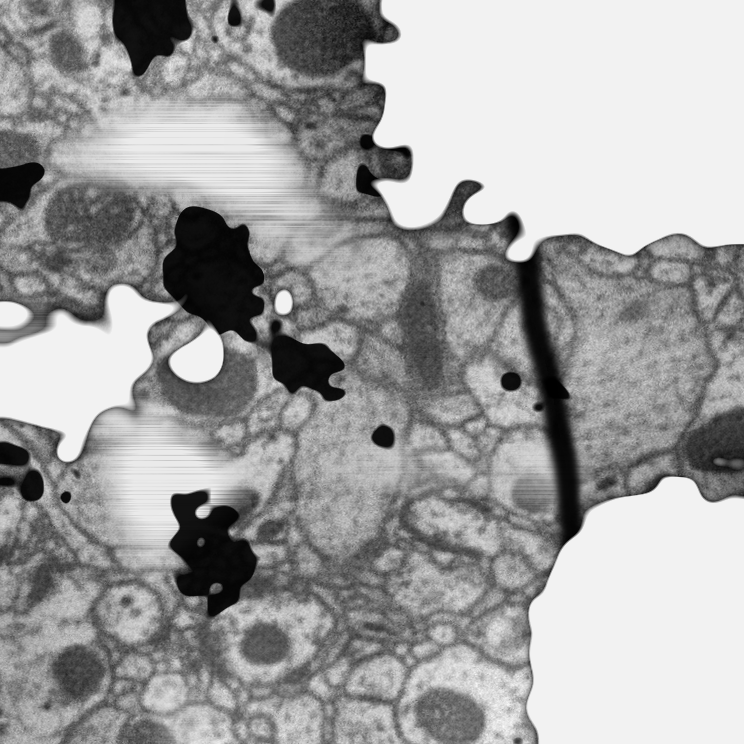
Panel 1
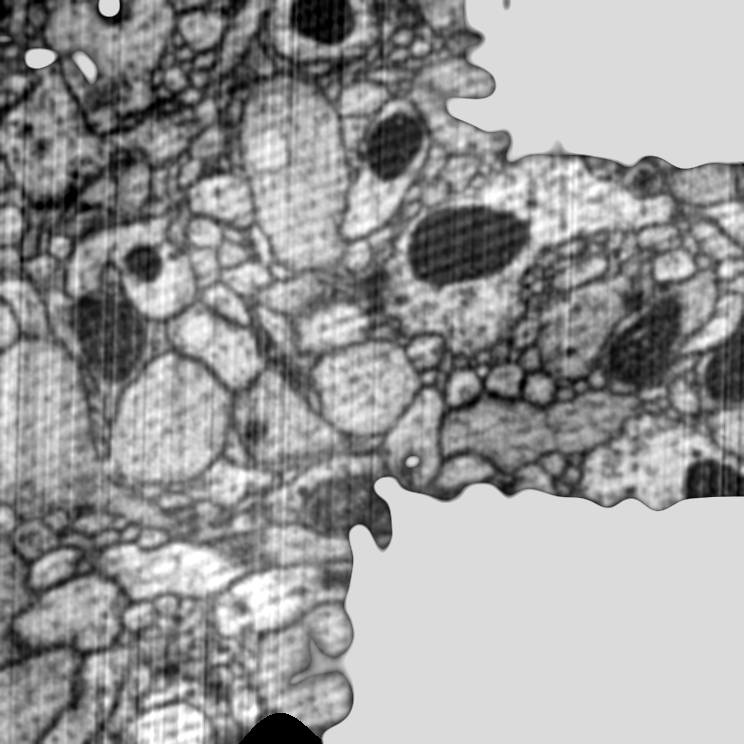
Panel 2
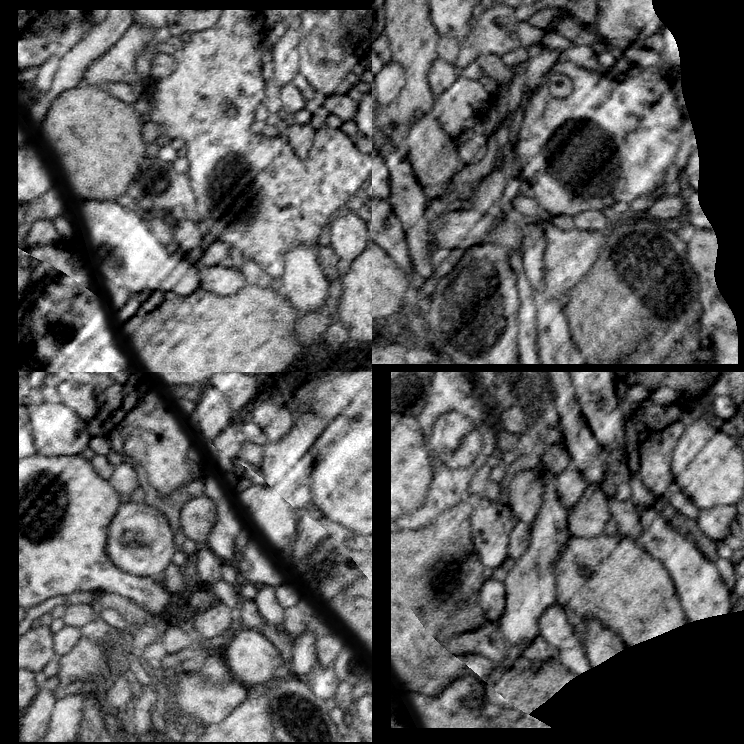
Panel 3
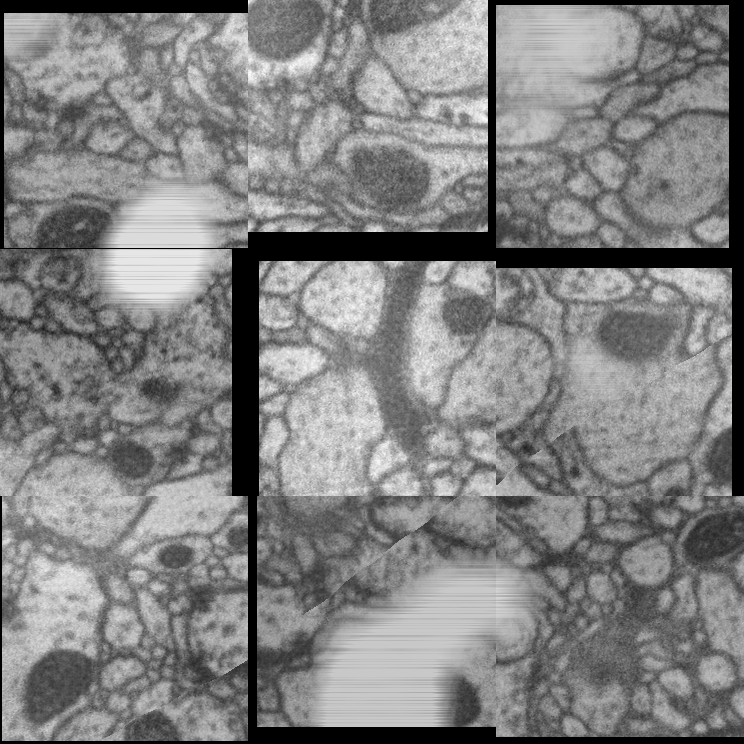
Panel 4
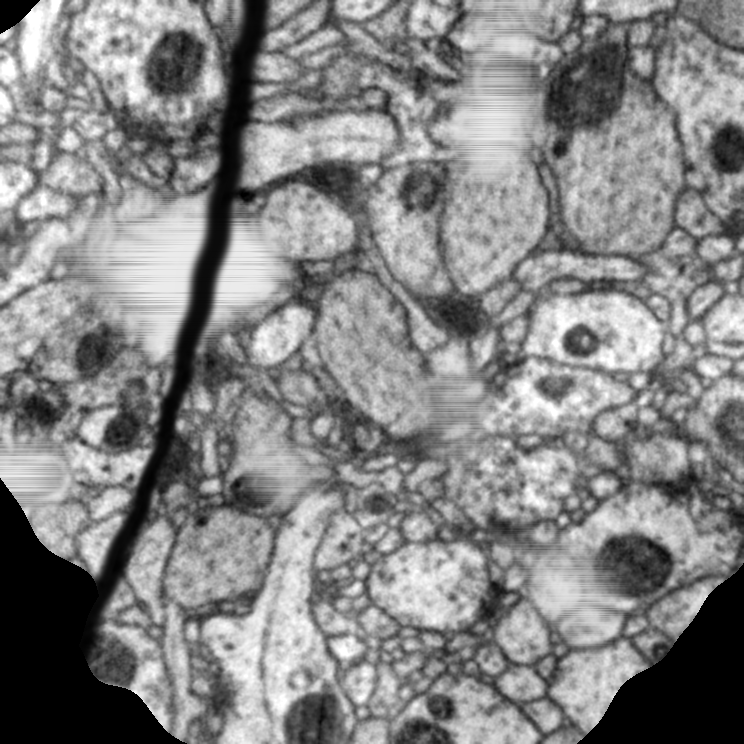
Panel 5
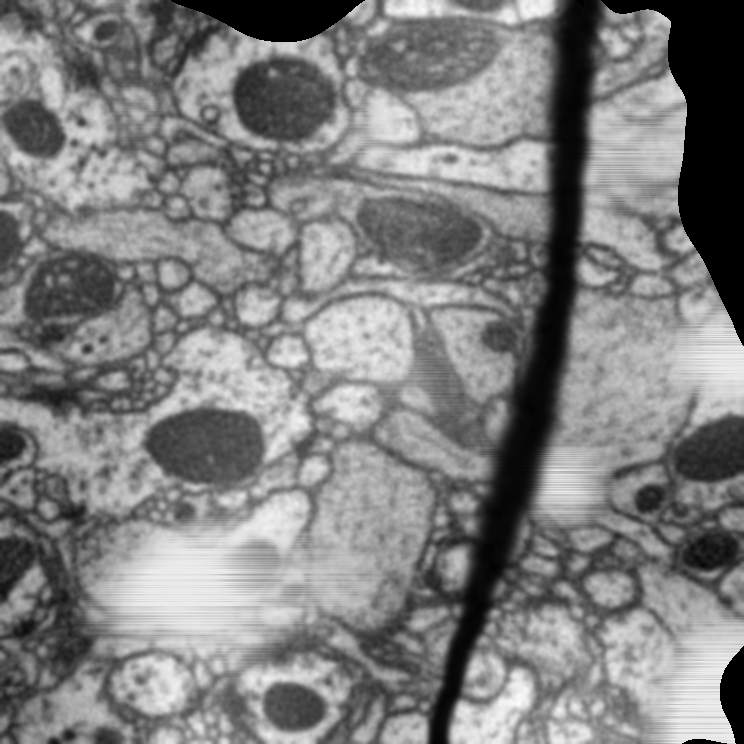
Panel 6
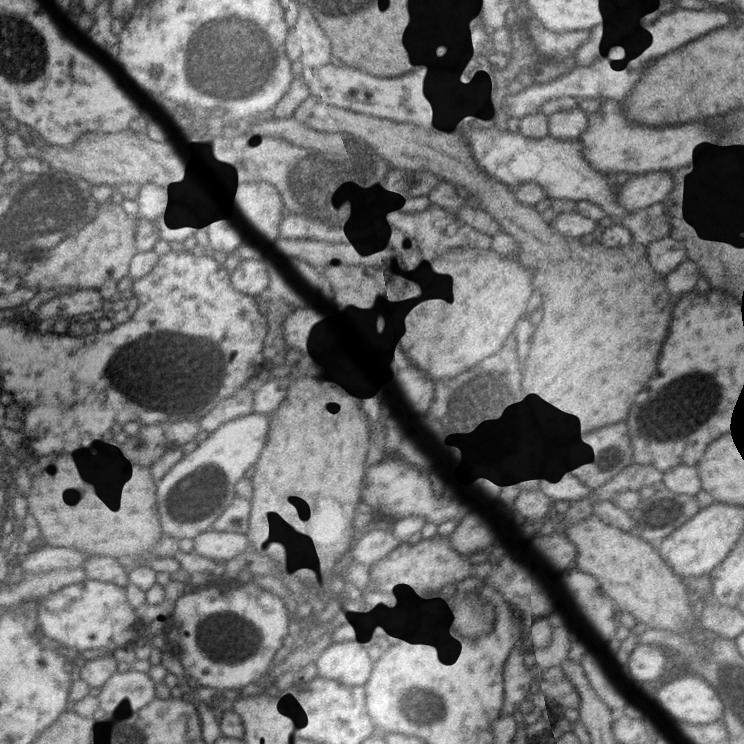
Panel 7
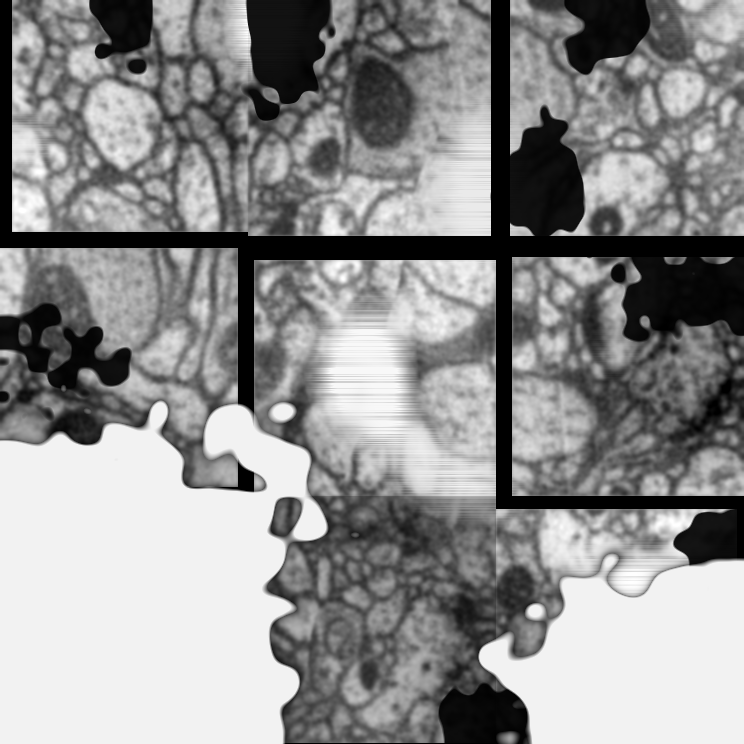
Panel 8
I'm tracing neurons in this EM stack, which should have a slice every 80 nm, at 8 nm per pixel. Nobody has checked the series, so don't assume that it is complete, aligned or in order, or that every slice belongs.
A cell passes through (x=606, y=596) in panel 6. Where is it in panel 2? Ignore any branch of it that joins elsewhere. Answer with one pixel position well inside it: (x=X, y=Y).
(x=3, y=225)

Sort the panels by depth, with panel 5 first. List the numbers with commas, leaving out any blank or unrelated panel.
5, 8, 4, 3, 1, 6, 7, 2

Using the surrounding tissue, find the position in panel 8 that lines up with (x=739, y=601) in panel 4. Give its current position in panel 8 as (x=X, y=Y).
(x=721, y=2)

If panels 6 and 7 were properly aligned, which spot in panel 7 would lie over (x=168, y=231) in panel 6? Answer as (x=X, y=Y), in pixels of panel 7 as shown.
(x=147, y=153)

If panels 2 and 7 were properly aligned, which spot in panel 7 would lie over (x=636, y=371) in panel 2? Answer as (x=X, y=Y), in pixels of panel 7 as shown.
(x=54, y=191)

